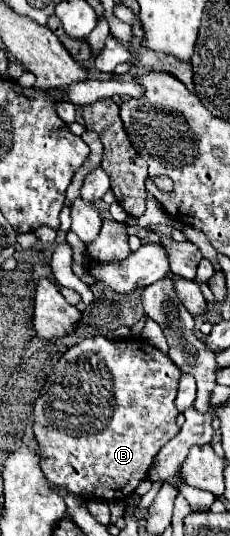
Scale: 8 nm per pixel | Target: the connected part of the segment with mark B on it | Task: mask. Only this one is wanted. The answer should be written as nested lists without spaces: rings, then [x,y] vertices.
[[[96,335],[96,337],[88,337],[84,341],[80,341],[78,345],[70,347],[66,353],[62,353],[62,357],[48,369],[46,373],[46,383],[40,389],[38,399],[34,401],[34,421],[32,421],[32,431],[34,431],[34,439],[38,443],[40,449],[40,469],[44,471],[44,477],[54,483],[54,485],[64,485],[70,493],[80,495],[80,497],[92,497],[92,499],[104,499],[104,501],[124,501],[128,497],[132,497],[132,493],[136,491],[136,487],[140,485],[140,481],[146,479],[146,473],[154,461],[154,457],[158,455],[158,451],[172,439],[178,435],[180,427],[176,425],[176,415],[180,413],[174,405],[176,399],[176,389],[178,389],[178,379],[180,379],[180,371],[178,367],[168,361],[168,355],[164,355],[162,351],[158,351],[156,347],[148,345],[142,339],[126,339],[126,341],[112,341],[108,337]]]

